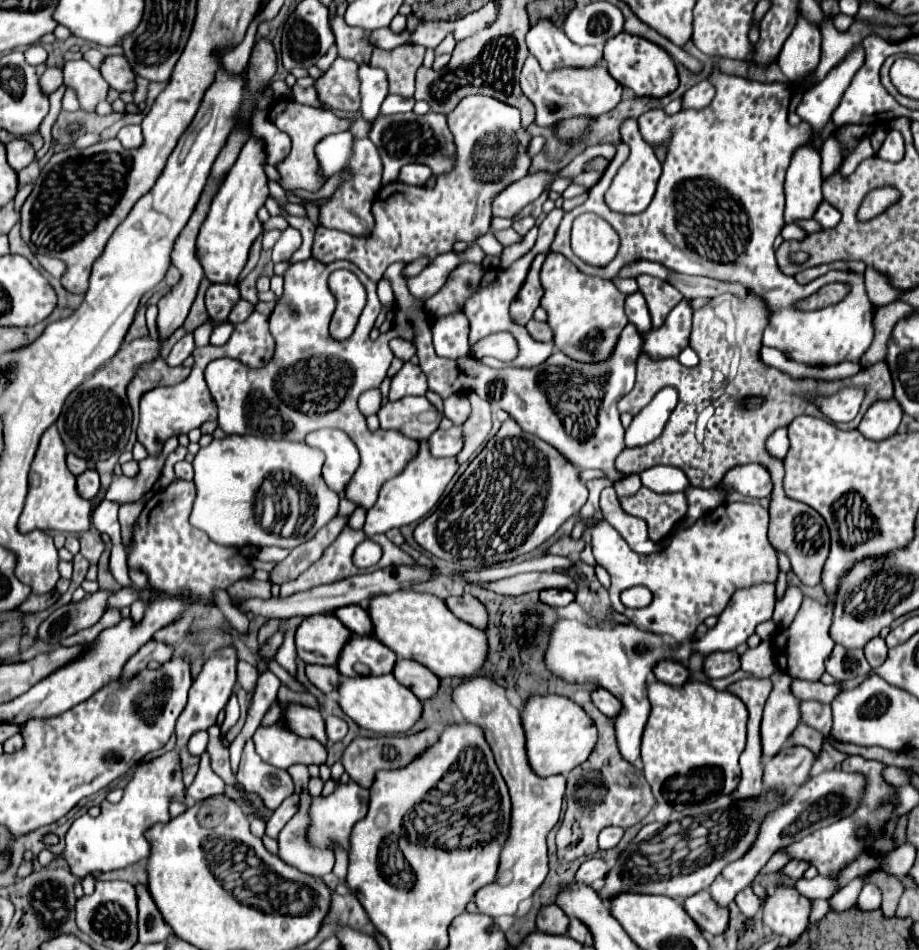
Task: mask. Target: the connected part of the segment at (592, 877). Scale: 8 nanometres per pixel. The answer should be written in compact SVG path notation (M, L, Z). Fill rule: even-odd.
M590 858L590 860L586 860L582 866L577 870L575 874L575 882L585 883L596 891L600 891L604 886L604 860L600 860L600 858Z

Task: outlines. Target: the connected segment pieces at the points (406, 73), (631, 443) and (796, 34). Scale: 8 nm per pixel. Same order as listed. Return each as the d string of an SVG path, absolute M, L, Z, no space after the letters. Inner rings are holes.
M374 47L370 66L384 68L390 82L390 94L400 94L406 98L414 96L414 78L418 66L422 66L426 48L395 48L391 51ZM415 50L417 50L415 52ZM411 51L411 52L410 52Z
M662 388L652 402L638 412L630 426L625 429L624 443L626 447L644 446L658 438L668 422L668 416L678 404L678 392L674 388Z
M798 16L798 22L790 34L790 38L784 44L782 52L782 72L786 78L802 80L820 62L820 44L822 44L822 32L818 24L806 20L804 16Z

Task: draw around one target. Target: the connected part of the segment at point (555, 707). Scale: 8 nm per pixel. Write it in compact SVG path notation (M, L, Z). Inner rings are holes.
M530 696L522 708L522 728L526 734L526 750L530 756L530 768L538 776L568 774L572 768L582 764L596 744L596 728L590 716L564 696Z

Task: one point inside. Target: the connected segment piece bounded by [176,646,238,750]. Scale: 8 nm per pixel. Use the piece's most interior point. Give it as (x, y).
(211, 690)

